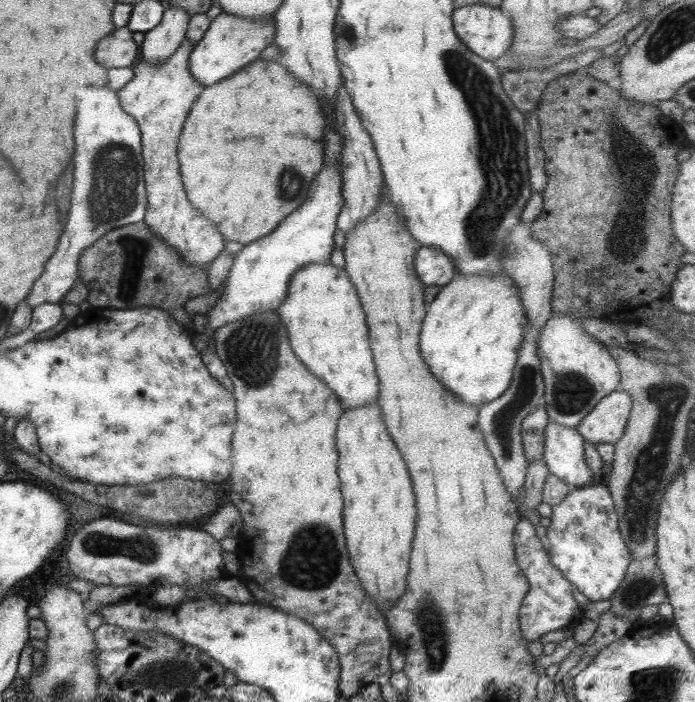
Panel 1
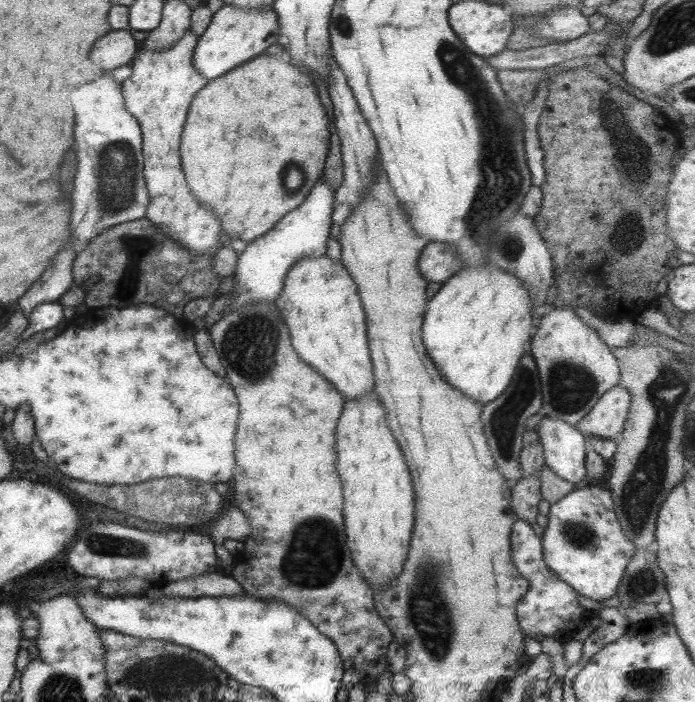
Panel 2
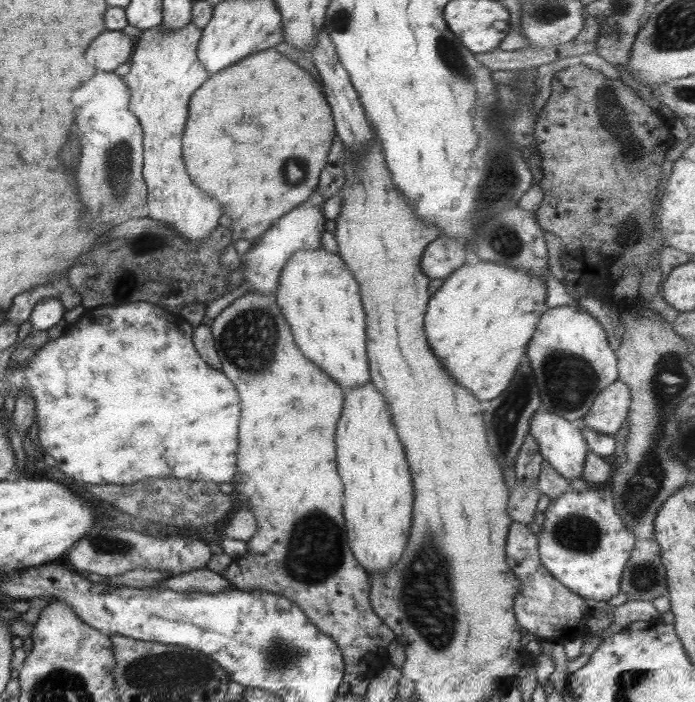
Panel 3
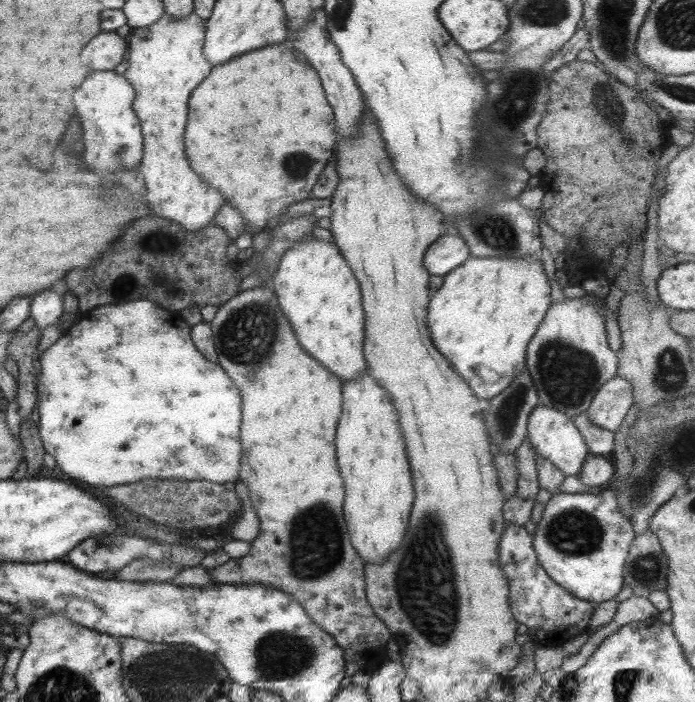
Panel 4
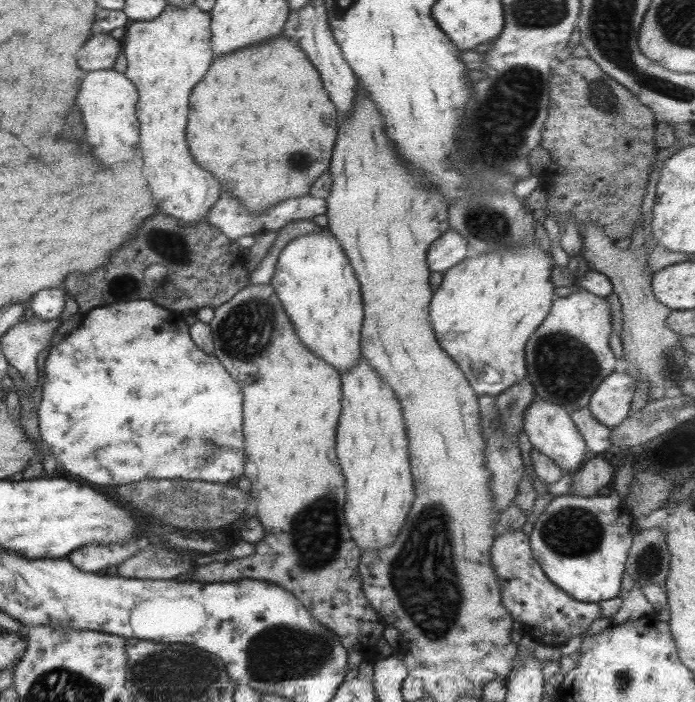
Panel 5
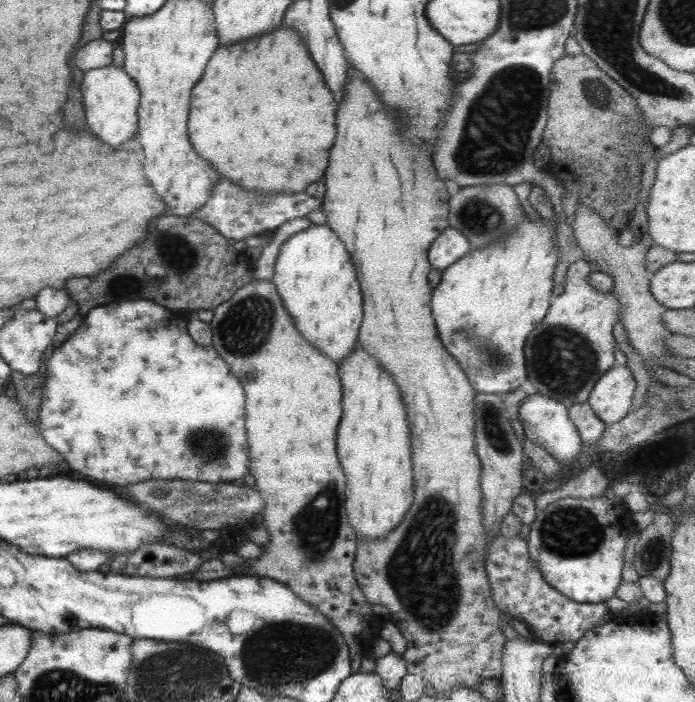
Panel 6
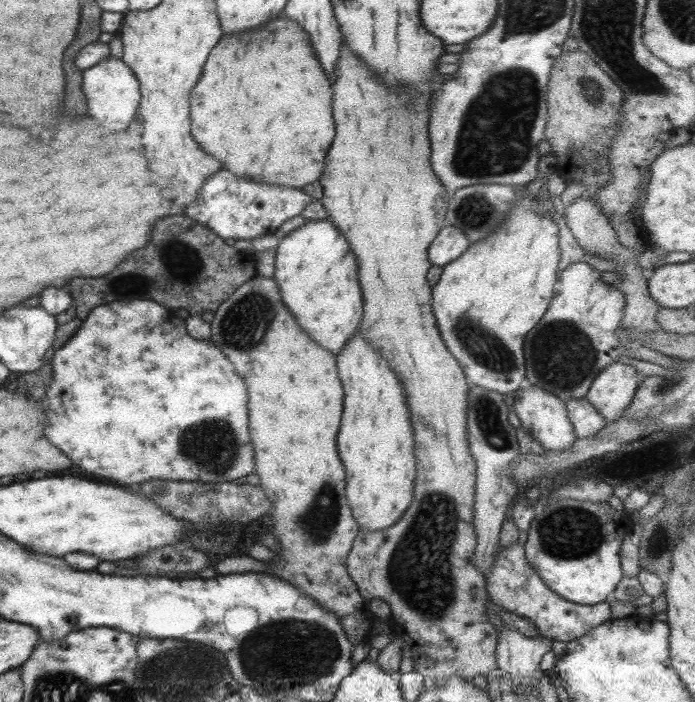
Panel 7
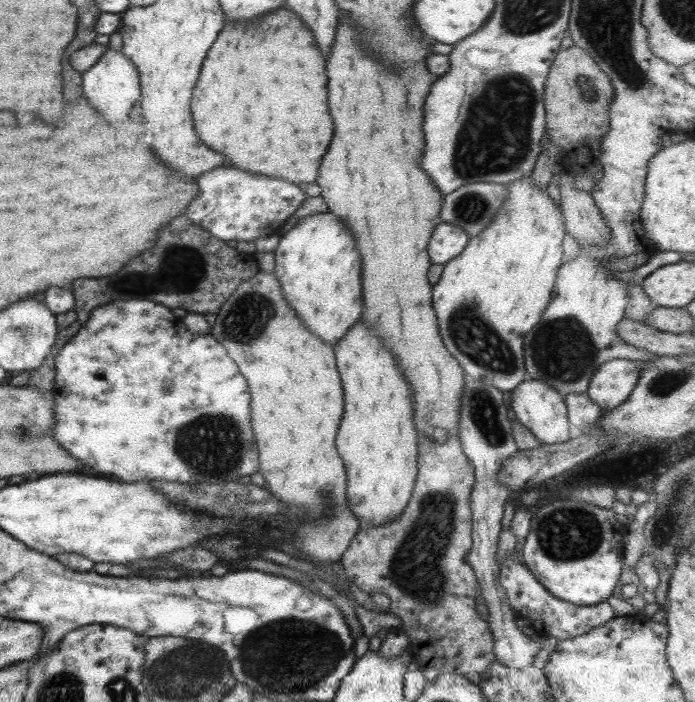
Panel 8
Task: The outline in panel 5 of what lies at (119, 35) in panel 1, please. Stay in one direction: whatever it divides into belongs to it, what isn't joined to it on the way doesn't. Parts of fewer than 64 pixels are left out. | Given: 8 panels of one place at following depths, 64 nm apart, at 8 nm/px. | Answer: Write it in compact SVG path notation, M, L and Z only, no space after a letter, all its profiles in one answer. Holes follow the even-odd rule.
M99 32L79 48L77 66L81 70L111 69L119 51L121 51L120 39L113 39L108 33Z

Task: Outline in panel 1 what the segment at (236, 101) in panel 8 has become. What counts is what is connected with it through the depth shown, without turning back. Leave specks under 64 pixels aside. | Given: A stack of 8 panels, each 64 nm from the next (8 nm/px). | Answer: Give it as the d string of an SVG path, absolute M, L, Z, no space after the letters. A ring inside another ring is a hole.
M257 58L257 59L255 59L255 60L254 60L254 61L253 61L253 62L250 62L250 63L249 63L249 64L247 64L247 66L243 66L243 68L242 68L242 69L239 69L239 70L238 70L238 71L237 71L237 72L235 72L235 73L233 73L233 74L231 74L231 76L230 76L230 77L227 77L227 78L222 78L222 79L219 79L219 80L218 80L218 81L215 81L215 82L214 82L214 83L213 83L213 84L210 84L210 85L209 85L209 86L206 86L206 87L203 87L203 90L201 90L201 92L200 92L200 93L199 93L199 94L198 94L198 95L197 95L197 98L196 98L196 99L195 99L195 102L194 102L194 103L193 103L193 104L192 104L192 105L191 105L191 106L190 106L190 109L189 109L189 112L188 112L188 113L187 113L187 116L186 116L186 122L203 122L203 124L185 124L185 123L183 123L183 128L182 128L182 129L181 129L181 136L180 136L180 137L179 137L179 140L178 140L178 147L177 147L177 152L176 152L176 153L177 153L177 158L178 158L178 163L179 163L179 170L180 170L180 171L179 171L179 174L180 174L180 175L181 175L181 178L182 178L182 183L183 183L183 188L185 188L185 194L186 194L186 195L187 195L187 200L188 200L188 201L189 201L189 202L190 202L190 203L191 203L191 204L192 204L192 205L193 205L193 206L194 206L194 207L195 207L195 208L196 208L196 211L197 211L197 212L198 212L198 213L201 213L201 214L202 214L202 215L203 215L203 216L204 216L204 217L205 217L205 218L206 218L206 219L207 219L207 220L208 220L208 221L211 221L211 222L212 222L212 223L213 223L213 224L215 224L215 226L216 226L216 229L217 229L217 230L218 230L218 231L219 231L219 234L221 234L221 237L222 237L222 238L223 238L223 239L224 239L224 240L225 240L225 242L226 242L226 241L233 241L233 242L237 242L237 243L239 243L239 244L242 244L242 245L245 245L245 244L247 244L247 243L251 243L251 242L253 242L253 241L255 241L255 240L256 240L256 239L257 239L257 238L259 238L259 239L261 239L261 238L263 238L263 236L264 236L264 235L267 235L267 234L270 234L270 233L271 233L271 230L273 230L273 229L274 229L274 228L275 228L275 227L276 227L276 226L277 226L277 223L278 223L278 222L279 222L279 221L281 221L281 220L282 220L282 218L285 218L285 217L286 217L286 216L287 216L287 214L289 214L289 213L290 213L290 212L291 212L291 211L294 211L294 210L295 210L295 209L296 209L296 208L297 208L297 207L298 207L298 206L299 206L299 205L300 205L300 204L301 204L301 203L302 203L302 202L303 202L303 198L305 198L305 194L307 194L307 190L309 190L309 184L311 184L311 182L309 182L309 180L313 180L313 179L314 179L314 178L315 178L315 175L316 175L316 174L317 174L317 173L318 173L318 172L319 172L319 171L320 171L320 170L321 170L321 169L322 169L322 168L323 168L323 167L324 167L324 142L323 142L323 141L322 141L322 138L323 138L323 137L324 137L324 134L323 134L323 132L324 132L324 128L326 128L326 122L325 122L325 118L324 118L324 112L323 112L323 114L321 114L321 108L319 108L319 104L317 104L317 100L315 100L315 98L316 98L316 96L315 96L315 95L314 95L314 94L313 94L313 93L312 93L312 90L311 90L311 89L308 89L308 86L303 86L303 84L301 84L301 82L299 82L299 80L295 80L295 78L293 78L293 76L291 76L291 72L287 72L287 70L283 70L283 66L279 66L279 64L277 64L277 62L273 62L273 60L266 60L266 59L259 59L259 58ZM219 120L223 120L223 122L219 122ZM225 120L231 120L231 122L225 122ZM215 122L217 122L217 124L215 124ZM259 126L261 126L261 128L259 128ZM229 128L233 128L233 130L229 130ZM291 172L293 172L293 174L297 174L297 176L299 176L299 178L301 178L301 180L303 180L303 182L301 182L301 188L299 188L299 190L297 190L297 189L298 189L298 187L299 187L299 182L298 182L298 180L297 180L297 179L293 179L293 180L292 180L292 181L291 181L291 182L290 182L290 179L291 179L291 178L292 178L292 173L291 173ZM281 174L282 174L282 177L281 177ZM289 182L290 182L290 184L289 184ZM279 184L281 184L281 185L280 185L280 186L279 186ZM287 186L288 186L288 187L287 187ZM286 187L287 187L287 188L286 188ZM281 188L282 188L282 190L283 190L283 191L285 191L285 189L286 189L286 191L287 191L287 194L288 194L288 196L289 196L289 197L290 197L290 198L291 198L291 200L285 200L285 198L283 198L283 196L281 196ZM296 190L297 190L297 196L295 196L295 198L293 198L293 197L294 197L294 195L295 195L295 191L296 191Z

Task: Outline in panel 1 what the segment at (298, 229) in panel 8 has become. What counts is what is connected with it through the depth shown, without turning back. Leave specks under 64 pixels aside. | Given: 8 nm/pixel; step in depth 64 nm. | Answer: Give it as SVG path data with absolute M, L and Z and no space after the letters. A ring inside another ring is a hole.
M307 264L286 282L287 294L277 306L277 316L289 332L295 356L350 409L376 402L378 380L368 343L368 328L356 288L348 274L331 264Z

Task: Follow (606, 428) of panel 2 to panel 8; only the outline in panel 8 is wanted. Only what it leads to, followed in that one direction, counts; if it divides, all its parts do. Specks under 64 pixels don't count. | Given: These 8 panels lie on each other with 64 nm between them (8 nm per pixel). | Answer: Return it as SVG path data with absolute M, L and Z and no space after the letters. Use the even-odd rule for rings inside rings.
M611 359L595 370L585 394L605 412L621 404L638 380L638 367L627 359Z

